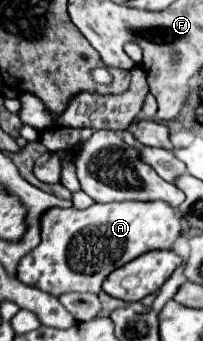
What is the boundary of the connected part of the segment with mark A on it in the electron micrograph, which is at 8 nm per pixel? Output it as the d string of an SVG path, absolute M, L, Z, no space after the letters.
M165 201L93 203L89 209L53 207L43 215L39 247L21 259L17 267L17 279L55 297L67 291L99 293L103 279L111 271L147 251L171 249L173 241L179 237L179 231L181 219Z

